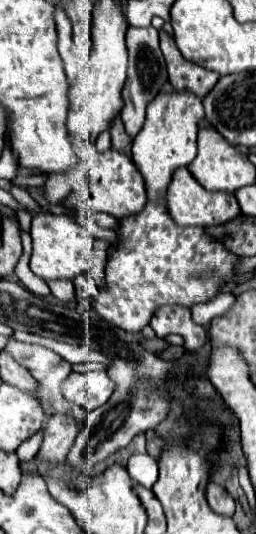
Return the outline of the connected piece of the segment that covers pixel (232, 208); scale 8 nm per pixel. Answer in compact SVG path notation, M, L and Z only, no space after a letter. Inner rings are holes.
M178 168L172 176L172 182L166 192L166 204L168 212L180 226L202 226L210 228L216 224L226 224L228 220L234 220L240 216L240 204L236 204L236 196L230 192L208 192L204 190L196 178L188 172L188 168Z

